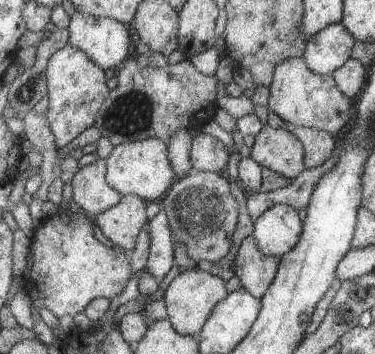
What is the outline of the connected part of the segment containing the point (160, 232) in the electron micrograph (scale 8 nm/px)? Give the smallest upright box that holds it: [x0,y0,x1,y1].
[145,211,175,281]

